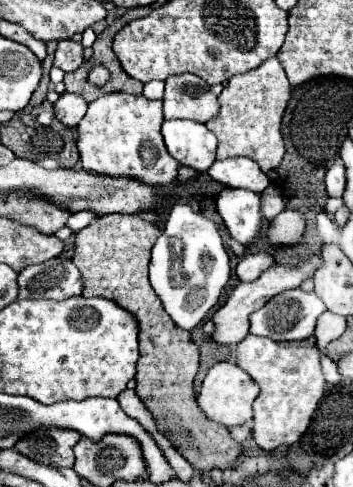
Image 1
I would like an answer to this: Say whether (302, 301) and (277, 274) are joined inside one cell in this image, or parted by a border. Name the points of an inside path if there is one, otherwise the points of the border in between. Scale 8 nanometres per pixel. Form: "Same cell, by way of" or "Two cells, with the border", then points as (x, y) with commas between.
Two cells, with the border (250, 333), (249, 316), (253, 312), (260, 310), (273, 296), (278, 296), (281, 292), (300, 287)

